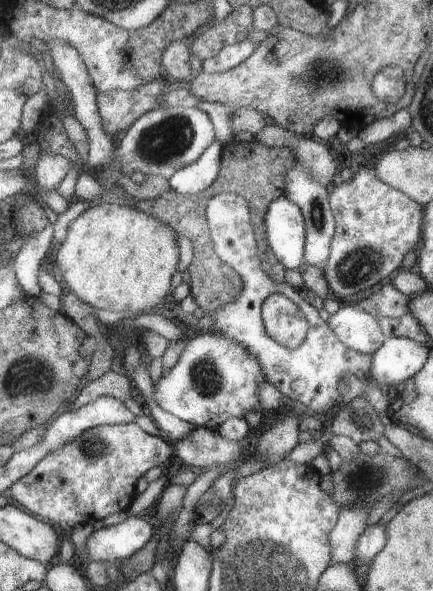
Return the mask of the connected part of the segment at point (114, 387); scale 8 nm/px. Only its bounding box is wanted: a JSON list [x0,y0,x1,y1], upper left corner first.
[70,370,136,410]

